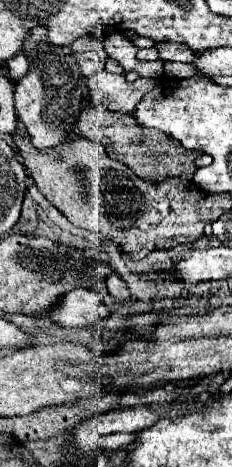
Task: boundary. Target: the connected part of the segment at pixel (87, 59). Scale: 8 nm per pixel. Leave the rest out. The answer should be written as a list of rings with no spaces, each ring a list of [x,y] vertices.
[[[91,50],[91,52],[77,52],[75,54],[77,58],[77,64],[81,68],[81,74],[87,78],[87,76],[93,76],[95,72],[101,72],[105,70],[105,60],[107,60],[107,54],[103,50]]]

